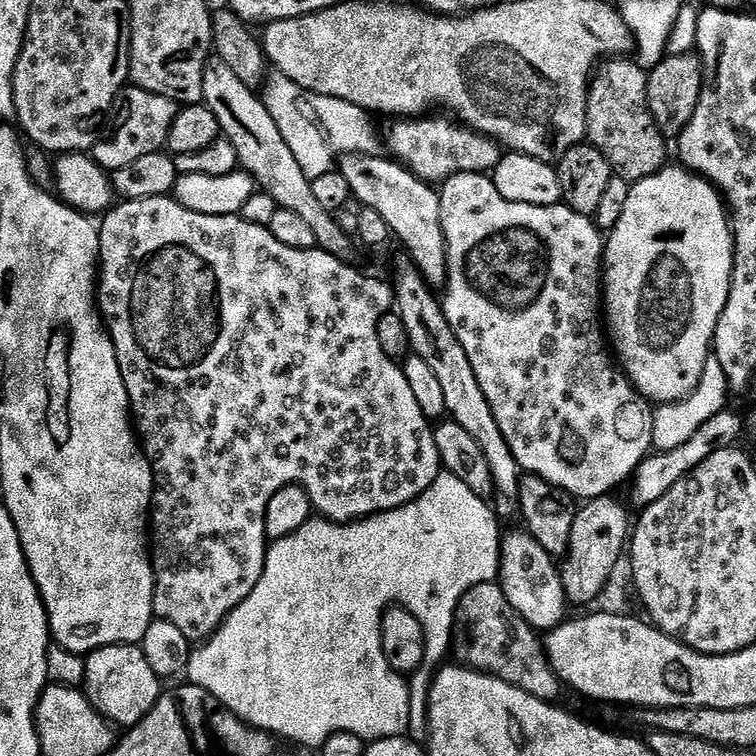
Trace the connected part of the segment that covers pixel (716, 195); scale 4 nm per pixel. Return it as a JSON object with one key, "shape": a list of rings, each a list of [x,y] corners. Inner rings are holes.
{"shape":[[[665,166],[654,175],[644,176],[631,185],[632,189],[629,190],[628,197],[625,198],[624,205],[620,208],[620,217],[617,218],[612,233],[607,233],[602,261],[602,304],[606,309],[606,328],[610,333],[611,347],[614,349],[615,355],[618,357],[628,379],[635,382],[637,390],[643,394],[645,400],[655,402],[657,405],[672,404],[676,400],[682,400],[700,385],[701,369],[696,367],[687,372],[687,368],[688,364],[697,363],[696,365],[699,365],[702,356],[699,356],[696,352],[687,352],[688,340],[696,340],[699,336],[704,335],[708,335],[708,338],[715,337],[718,318],[722,318],[722,310],[726,306],[726,298],[730,294],[732,254],[734,251],[730,216],[726,211],[726,204],[721,193],[703,176],[693,174],[687,167],[672,167]],[[643,364],[648,364],[648,373],[645,374],[644,380],[639,380],[640,367]]]}

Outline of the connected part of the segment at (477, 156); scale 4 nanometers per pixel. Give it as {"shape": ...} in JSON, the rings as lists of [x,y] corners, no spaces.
{"shape":[[[424,114],[419,118],[400,118],[386,136],[386,144],[392,147],[391,155],[414,173],[419,179],[436,186],[463,172],[491,173],[502,155],[501,145],[495,140],[472,131],[455,119],[443,120],[436,114]]]}

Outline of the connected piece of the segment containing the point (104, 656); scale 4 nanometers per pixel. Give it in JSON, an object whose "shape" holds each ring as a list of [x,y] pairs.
{"shape":[[[111,644],[96,652],[87,653],[82,688],[89,702],[105,720],[116,726],[131,726],[156,705],[156,699],[162,691],[162,680],[150,668],[140,646]]]}

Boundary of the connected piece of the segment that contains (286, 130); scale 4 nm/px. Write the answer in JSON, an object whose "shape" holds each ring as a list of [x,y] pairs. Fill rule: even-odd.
{"shape":[[[283,74],[267,77],[262,88],[262,99],[274,122],[278,122],[278,130],[282,130],[282,136],[286,138],[286,144],[290,146],[294,158],[298,158],[298,164],[311,181],[333,171],[334,162],[341,157],[352,153],[375,156],[381,151],[382,140],[381,137],[380,140],[376,137],[373,117],[349,100],[305,90]]]}

